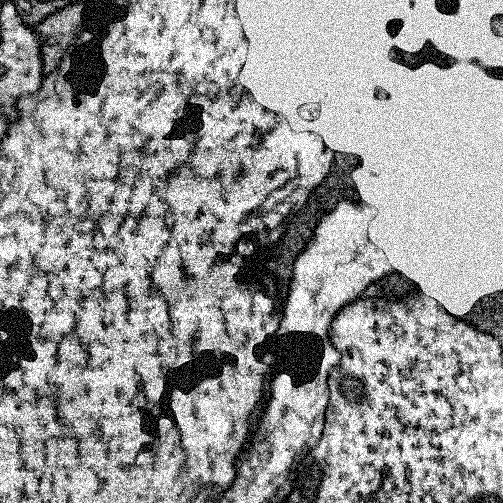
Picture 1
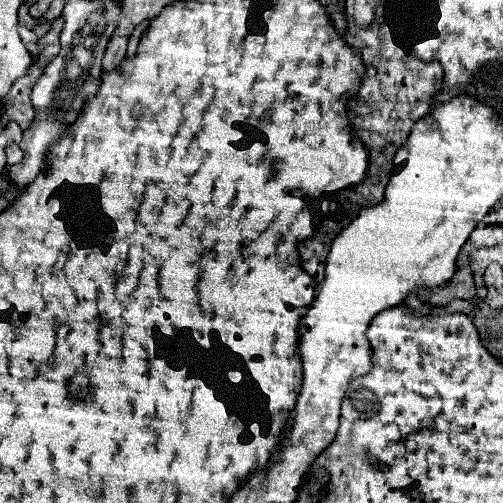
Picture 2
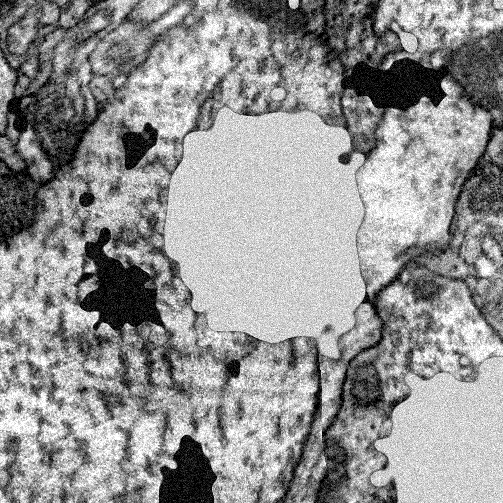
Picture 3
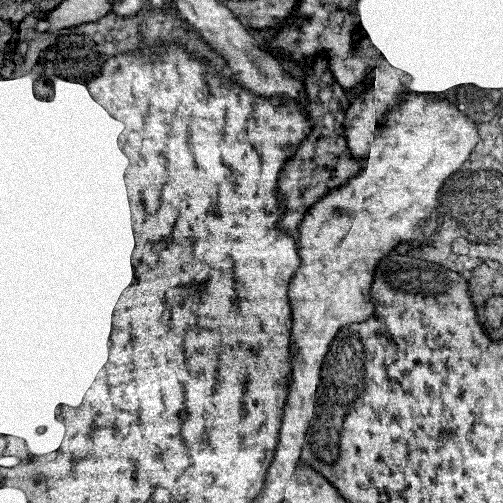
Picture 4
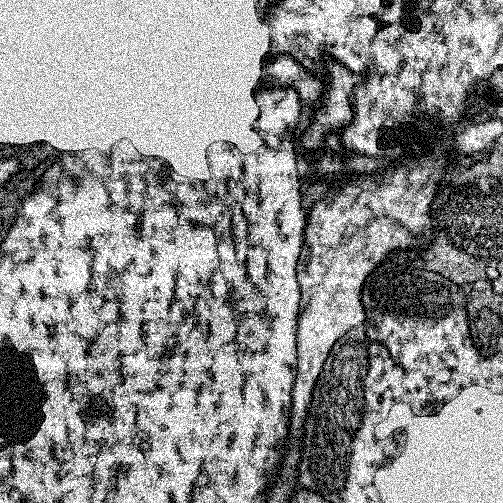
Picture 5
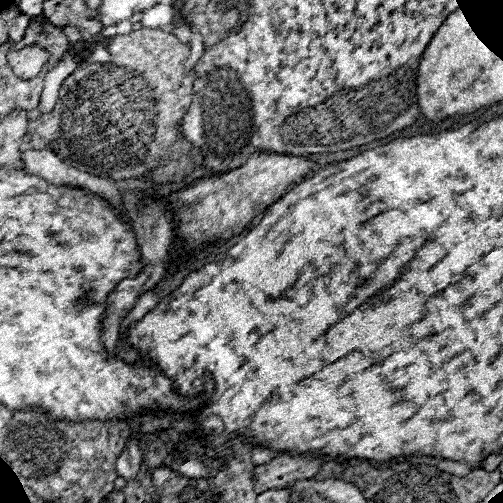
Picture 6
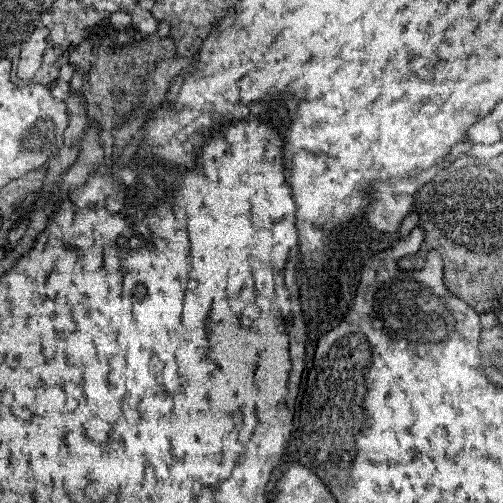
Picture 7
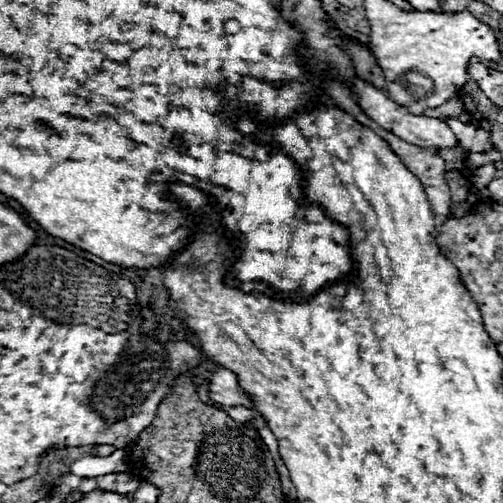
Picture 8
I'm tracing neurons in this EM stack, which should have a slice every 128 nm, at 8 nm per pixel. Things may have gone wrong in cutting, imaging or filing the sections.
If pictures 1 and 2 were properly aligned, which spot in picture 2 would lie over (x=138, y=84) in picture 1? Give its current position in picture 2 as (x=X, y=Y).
(x=187, y=77)

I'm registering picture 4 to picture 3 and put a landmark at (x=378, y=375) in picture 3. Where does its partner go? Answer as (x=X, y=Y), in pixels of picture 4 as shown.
(x=362, y=357)

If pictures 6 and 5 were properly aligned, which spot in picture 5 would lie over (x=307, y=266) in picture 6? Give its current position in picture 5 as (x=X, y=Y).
(x=242, y=301)

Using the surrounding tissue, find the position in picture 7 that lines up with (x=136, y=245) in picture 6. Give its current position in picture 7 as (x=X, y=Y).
(x=357, y=163)

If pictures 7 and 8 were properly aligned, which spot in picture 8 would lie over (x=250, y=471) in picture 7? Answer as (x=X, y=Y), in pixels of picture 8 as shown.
(x=23, y=183)

